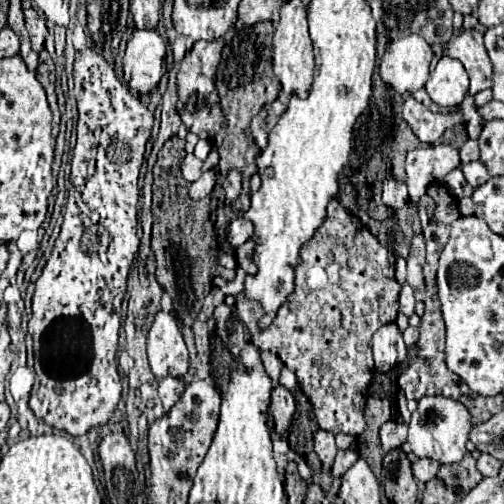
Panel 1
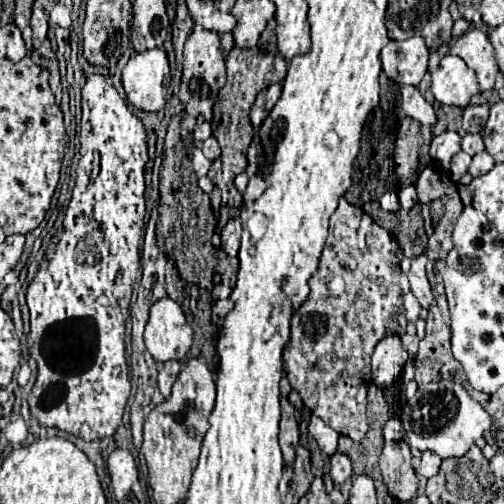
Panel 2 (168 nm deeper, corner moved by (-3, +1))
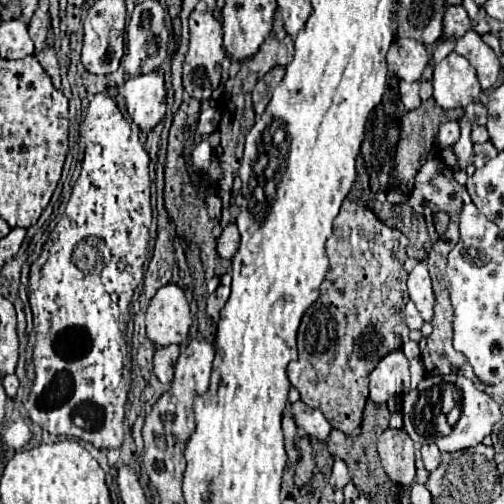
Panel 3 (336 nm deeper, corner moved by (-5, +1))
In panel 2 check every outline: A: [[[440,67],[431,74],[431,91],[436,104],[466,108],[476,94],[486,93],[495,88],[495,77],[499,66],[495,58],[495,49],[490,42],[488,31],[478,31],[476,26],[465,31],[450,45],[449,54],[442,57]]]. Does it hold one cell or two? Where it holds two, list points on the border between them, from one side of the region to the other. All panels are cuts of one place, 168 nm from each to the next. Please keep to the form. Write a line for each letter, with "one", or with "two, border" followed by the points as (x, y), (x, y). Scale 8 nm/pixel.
A: two, border (449, 54), (459, 56), (474, 72), (481, 92)

